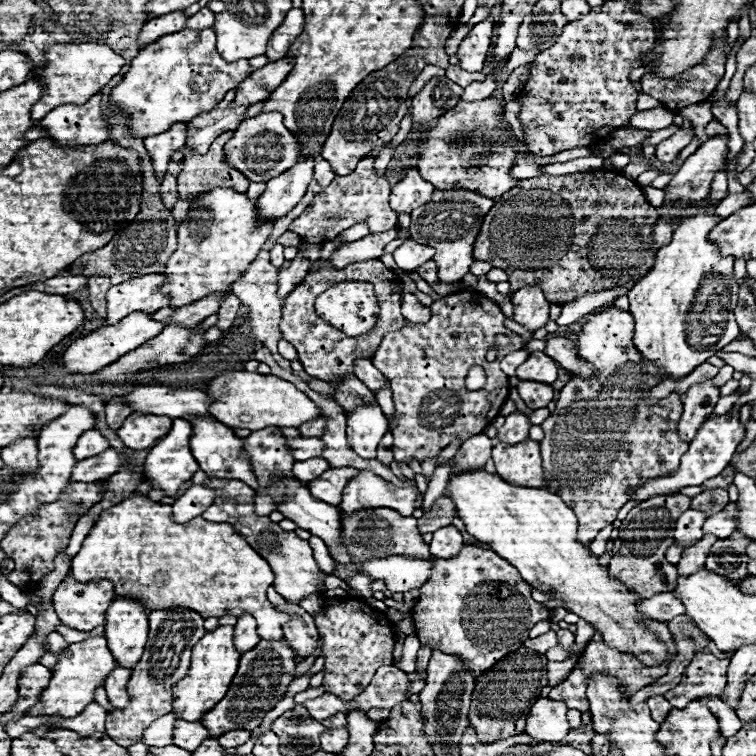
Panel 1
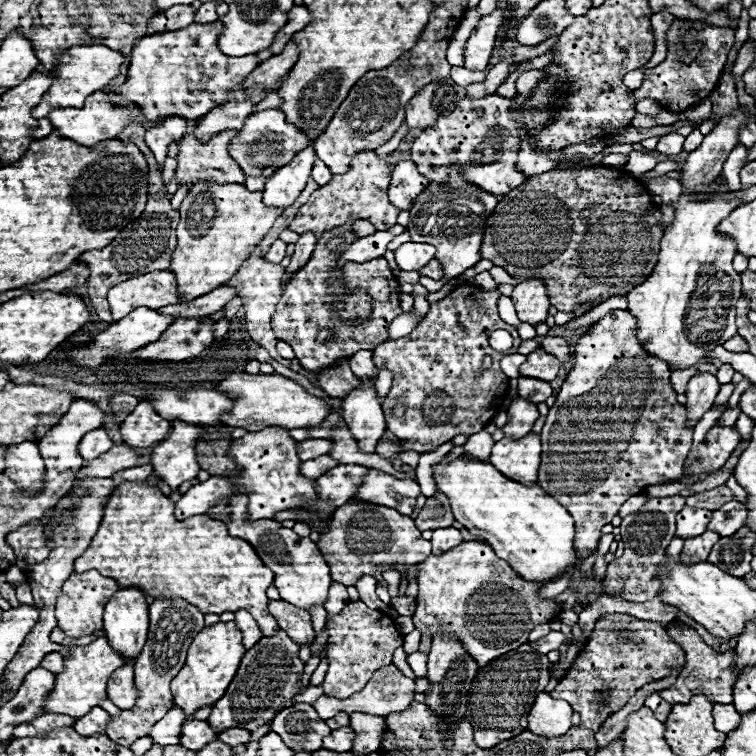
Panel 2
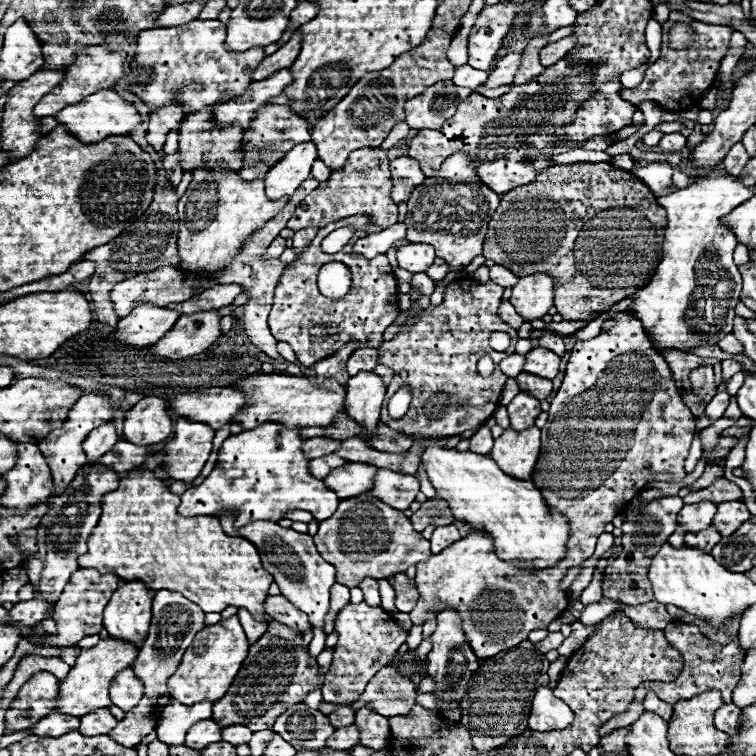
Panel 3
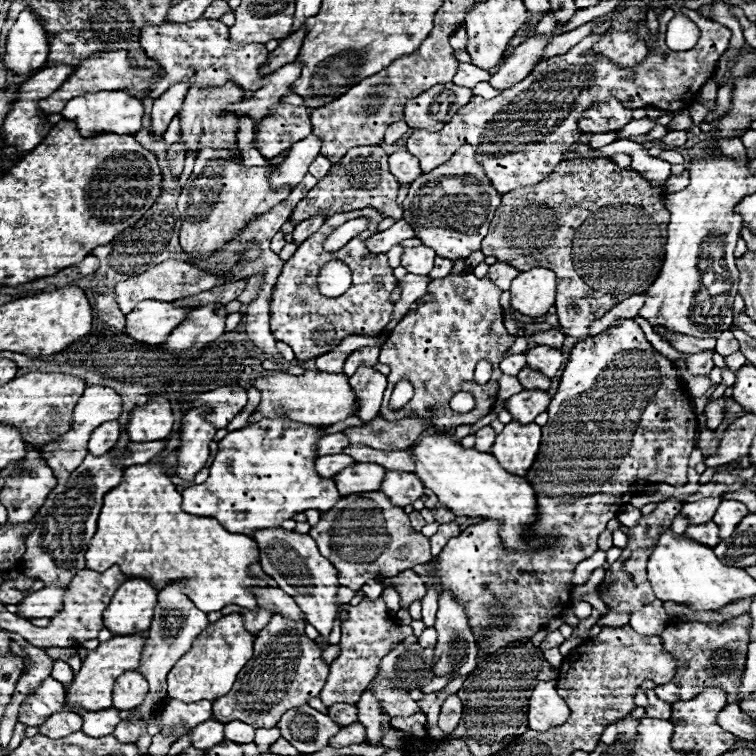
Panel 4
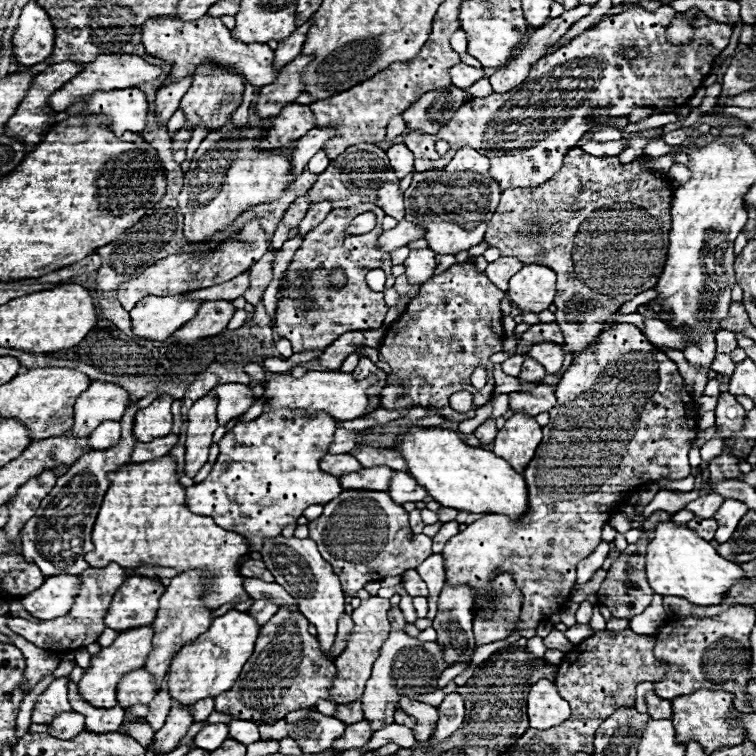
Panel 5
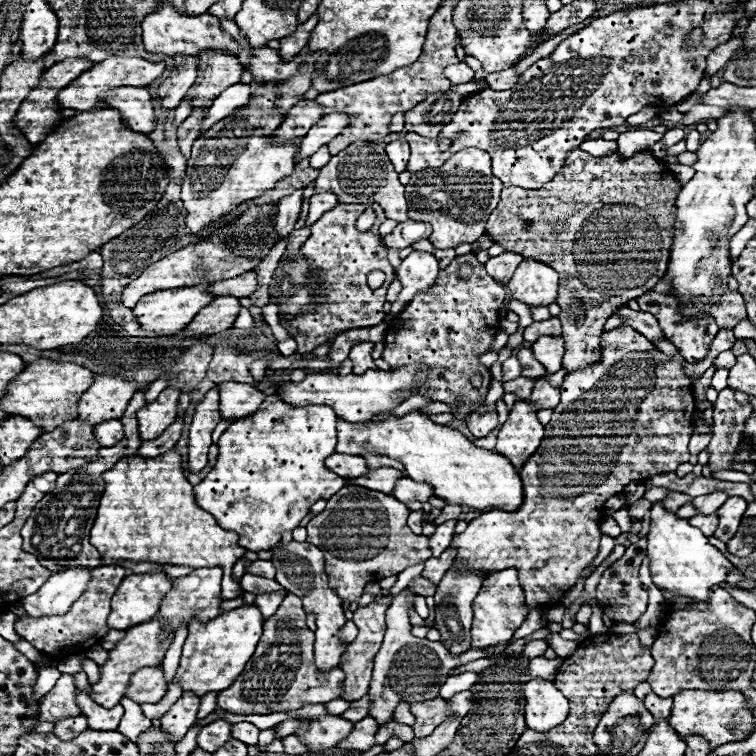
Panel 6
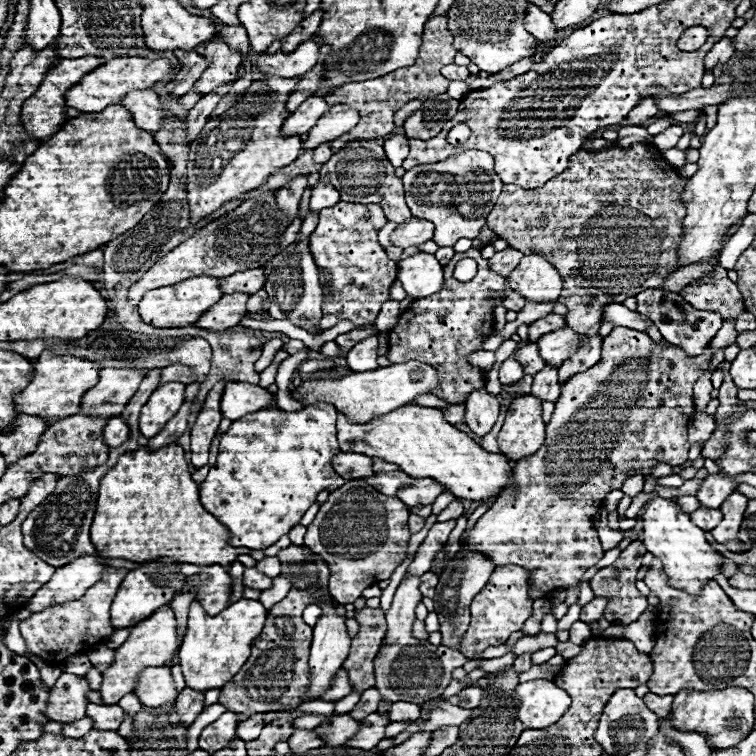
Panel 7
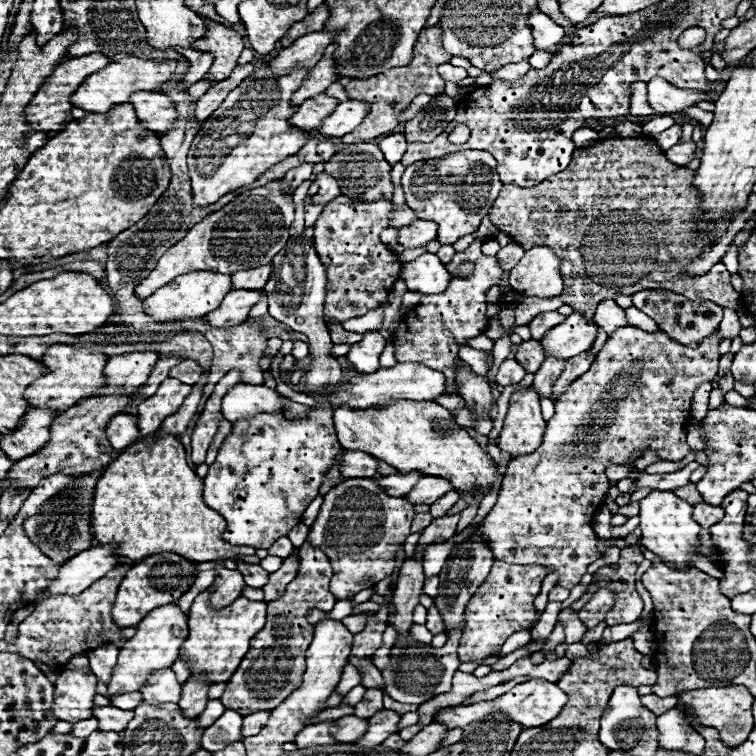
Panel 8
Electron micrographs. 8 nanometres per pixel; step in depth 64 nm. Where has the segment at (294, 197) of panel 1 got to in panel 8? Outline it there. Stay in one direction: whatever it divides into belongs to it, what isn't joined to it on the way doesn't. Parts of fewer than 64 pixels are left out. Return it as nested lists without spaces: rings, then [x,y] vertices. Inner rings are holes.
[[[354,100],[340,102],[336,110],[328,118],[324,118],[318,132],[326,138],[340,138],[352,132],[364,120],[366,114],[368,114],[368,108],[364,102],[354,102]]]

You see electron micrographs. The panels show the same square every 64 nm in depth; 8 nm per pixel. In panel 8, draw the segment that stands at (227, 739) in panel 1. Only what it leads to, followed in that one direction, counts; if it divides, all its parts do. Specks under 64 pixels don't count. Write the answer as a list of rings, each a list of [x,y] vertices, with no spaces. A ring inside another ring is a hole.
[[[264,710],[264,712],[254,712],[254,714],[250,714],[250,716],[244,716],[244,726],[242,726],[244,738],[248,738],[248,736],[252,736],[252,734],[258,734],[258,732],[264,728],[264,724],[268,722],[268,716],[270,716],[268,710]]]

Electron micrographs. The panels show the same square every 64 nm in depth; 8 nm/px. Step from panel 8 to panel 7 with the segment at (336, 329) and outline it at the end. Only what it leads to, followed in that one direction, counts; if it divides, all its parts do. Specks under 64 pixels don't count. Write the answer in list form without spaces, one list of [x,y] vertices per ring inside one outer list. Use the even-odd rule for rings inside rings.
[[[368,326],[368,328],[354,328],[354,330],[346,332],[346,334],[336,336],[336,340],[334,340],[334,342],[336,342],[336,344],[338,344],[338,348],[340,348],[338,358],[346,358],[346,352],[348,352],[354,344],[362,342],[364,338],[378,336],[378,334],[380,334],[380,328],[378,328],[378,326]]]

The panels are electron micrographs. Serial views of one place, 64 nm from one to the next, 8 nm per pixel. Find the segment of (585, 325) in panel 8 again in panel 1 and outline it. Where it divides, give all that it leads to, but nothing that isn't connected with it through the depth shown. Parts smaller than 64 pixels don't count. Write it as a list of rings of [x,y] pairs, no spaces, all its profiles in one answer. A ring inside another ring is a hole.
[[[532,352],[530,358],[518,366],[516,378],[552,384],[558,378],[558,364],[552,358],[548,358],[544,352]]]

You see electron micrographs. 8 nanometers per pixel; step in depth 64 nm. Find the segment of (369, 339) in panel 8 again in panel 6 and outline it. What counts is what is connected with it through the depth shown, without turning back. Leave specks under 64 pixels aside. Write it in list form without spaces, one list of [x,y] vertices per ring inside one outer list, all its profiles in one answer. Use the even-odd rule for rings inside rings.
[[[362,342],[362,344],[358,344],[358,346],[352,348],[350,360],[352,360],[352,364],[354,364],[354,374],[364,374],[364,370],[374,370],[374,368],[376,368],[376,366],[374,366],[374,360],[372,360],[372,356],[370,356],[372,348],[374,348],[374,346],[372,346],[370,342]]]

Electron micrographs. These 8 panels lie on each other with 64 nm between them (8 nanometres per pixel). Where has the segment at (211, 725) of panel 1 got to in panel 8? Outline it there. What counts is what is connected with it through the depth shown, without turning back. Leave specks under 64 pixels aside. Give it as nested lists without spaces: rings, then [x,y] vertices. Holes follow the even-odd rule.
[[[308,542],[298,548],[302,558],[302,566],[298,576],[288,584],[284,596],[274,602],[268,602],[268,620],[266,626],[252,638],[252,650],[268,650],[268,652],[248,652],[242,660],[238,672],[226,684],[222,694],[222,702],[228,710],[236,710],[242,716],[248,716],[256,710],[274,710],[300,686],[302,674],[306,668],[306,650],[314,636],[314,626],[306,622],[306,612],[310,608],[320,608],[330,612],[336,604],[334,594],[328,590],[332,578],[332,566],[326,554]],[[348,664],[348,670],[344,670],[342,680],[338,684],[338,694],[342,694],[342,696],[348,694],[356,684],[360,684],[360,674],[358,674],[358,670],[352,664]]]

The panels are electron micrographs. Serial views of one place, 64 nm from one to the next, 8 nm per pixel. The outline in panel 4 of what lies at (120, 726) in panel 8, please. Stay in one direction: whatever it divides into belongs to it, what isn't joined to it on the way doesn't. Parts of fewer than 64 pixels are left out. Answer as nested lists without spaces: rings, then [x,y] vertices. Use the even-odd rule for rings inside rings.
[[[54,660],[52,664],[51,676],[59,682],[66,684],[66,682],[70,682],[70,678],[74,677],[73,671],[67,662]],[[106,708],[100,712],[80,712],[80,716],[84,720],[82,732],[88,736],[94,736],[94,738],[112,734],[116,724],[120,722],[116,708]]]

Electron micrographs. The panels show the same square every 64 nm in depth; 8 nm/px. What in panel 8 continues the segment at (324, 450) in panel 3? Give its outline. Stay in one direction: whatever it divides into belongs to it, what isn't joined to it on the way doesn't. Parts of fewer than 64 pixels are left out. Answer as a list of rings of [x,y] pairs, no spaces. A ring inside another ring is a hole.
[[[398,400],[382,410],[354,412],[348,406],[334,410],[338,442],[344,450],[360,450],[388,462],[398,472],[420,472],[446,478],[458,494],[486,494],[500,476],[500,466],[484,452],[454,420],[452,414],[434,402]]]

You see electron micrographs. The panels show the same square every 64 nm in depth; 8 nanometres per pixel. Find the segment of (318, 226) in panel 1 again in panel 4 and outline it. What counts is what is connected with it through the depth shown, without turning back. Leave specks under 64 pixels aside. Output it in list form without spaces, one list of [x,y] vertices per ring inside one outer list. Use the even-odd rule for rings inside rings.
[[[358,146],[348,150],[348,154],[340,160],[340,164],[334,164],[308,194],[304,200],[298,202],[294,208],[290,222],[298,226],[304,220],[314,218],[318,212],[324,214],[324,220],[330,218],[330,214],[340,214],[344,210],[358,210],[362,206],[372,206],[380,210],[384,218],[400,220],[402,218],[402,208],[396,204],[398,196],[398,182],[388,170],[388,154],[384,152],[382,146]]]

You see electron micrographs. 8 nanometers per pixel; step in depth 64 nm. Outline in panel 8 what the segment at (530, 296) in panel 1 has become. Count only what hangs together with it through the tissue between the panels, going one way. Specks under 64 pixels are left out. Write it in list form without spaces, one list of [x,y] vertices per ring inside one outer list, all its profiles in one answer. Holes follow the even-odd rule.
[[[546,246],[528,250],[516,268],[510,270],[510,286],[522,296],[552,298],[562,294],[560,258]]]

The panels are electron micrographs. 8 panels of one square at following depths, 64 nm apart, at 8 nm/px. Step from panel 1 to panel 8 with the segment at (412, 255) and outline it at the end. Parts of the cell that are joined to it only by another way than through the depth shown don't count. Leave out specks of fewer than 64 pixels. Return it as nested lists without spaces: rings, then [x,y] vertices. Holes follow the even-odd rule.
[[[426,252],[412,262],[404,262],[400,278],[406,282],[406,288],[410,292],[440,294],[448,286],[452,276],[446,272],[436,254]]]

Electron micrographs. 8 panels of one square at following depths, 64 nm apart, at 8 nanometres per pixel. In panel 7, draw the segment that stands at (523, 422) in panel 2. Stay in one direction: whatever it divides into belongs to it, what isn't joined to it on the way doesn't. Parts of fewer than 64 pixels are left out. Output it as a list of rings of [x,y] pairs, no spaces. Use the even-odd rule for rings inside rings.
[[[546,366],[542,372],[534,376],[532,394],[542,402],[556,402],[560,398],[560,384],[558,384],[558,370]]]

